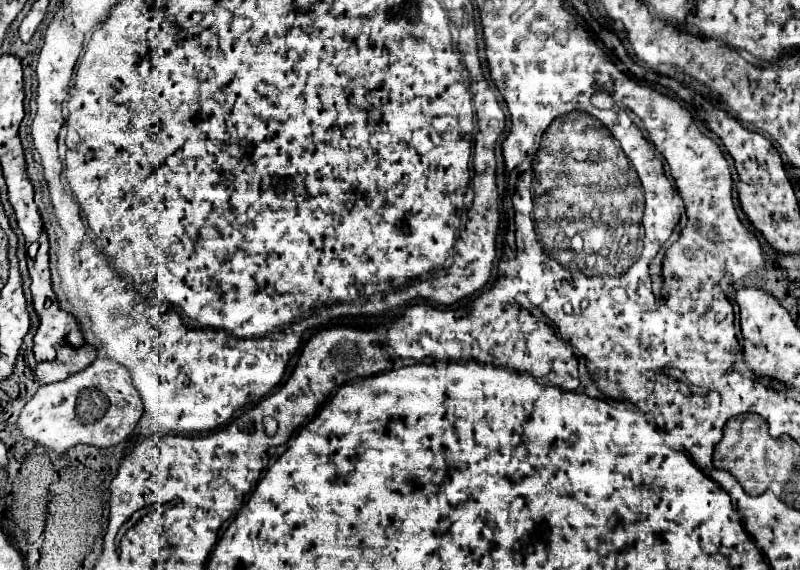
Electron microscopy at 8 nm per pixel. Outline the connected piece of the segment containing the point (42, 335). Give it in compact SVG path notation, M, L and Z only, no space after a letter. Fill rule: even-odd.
M42 286L42 288L32 288L32 292L36 292L34 296L40 296L40 298L34 298L34 308L40 316L40 326L34 336L36 360L44 362L44 360L56 358L54 346L62 340L74 348L82 346L84 338L82 338L76 318L58 306L56 296L48 298L50 294L44 294L44 292L52 292L52 290L44 290L44 286Z

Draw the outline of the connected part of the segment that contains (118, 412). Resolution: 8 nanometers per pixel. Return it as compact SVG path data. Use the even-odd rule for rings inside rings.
M96 358L88 368L62 382L42 384L36 396L24 406L18 428L26 438L60 454L76 444L108 448L124 442L132 434L142 410L144 406L132 386L128 368L112 358Z

